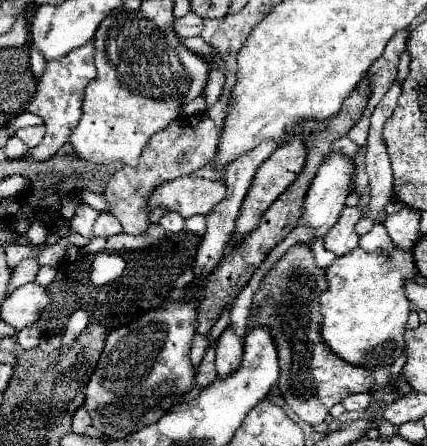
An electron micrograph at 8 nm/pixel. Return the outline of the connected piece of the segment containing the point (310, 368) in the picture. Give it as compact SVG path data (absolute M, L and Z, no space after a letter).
M291 246L269 270L261 288L255 292L249 314L251 326L265 324L271 328L279 350L279 390L283 392L283 398L293 408L293 412L311 426L317 426L325 420L329 414L329 408L325 410L325 406L335 406L353 394L353 390L369 390L373 384L373 374L369 370L343 362L321 342L319 294L327 286L323 272L323 268L315 266L309 248Z

